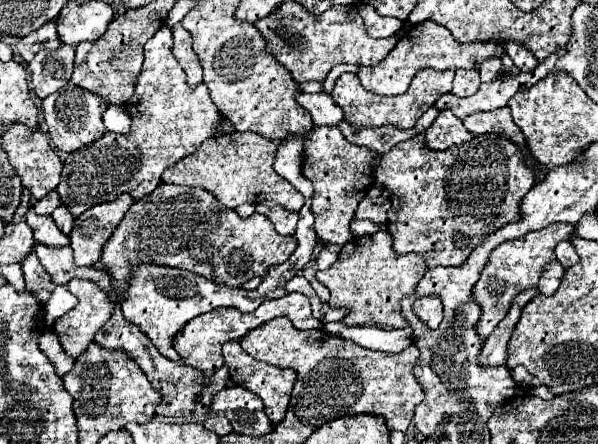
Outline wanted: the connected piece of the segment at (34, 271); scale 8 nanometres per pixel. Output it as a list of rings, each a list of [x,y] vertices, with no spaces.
[[[31,252],[23,262],[21,262],[23,274],[25,274],[25,284],[27,290],[35,294],[39,304],[45,304],[45,300],[49,298],[49,294],[53,292],[55,284],[49,280],[49,274],[45,274],[45,268],[39,264],[35,252]]]

